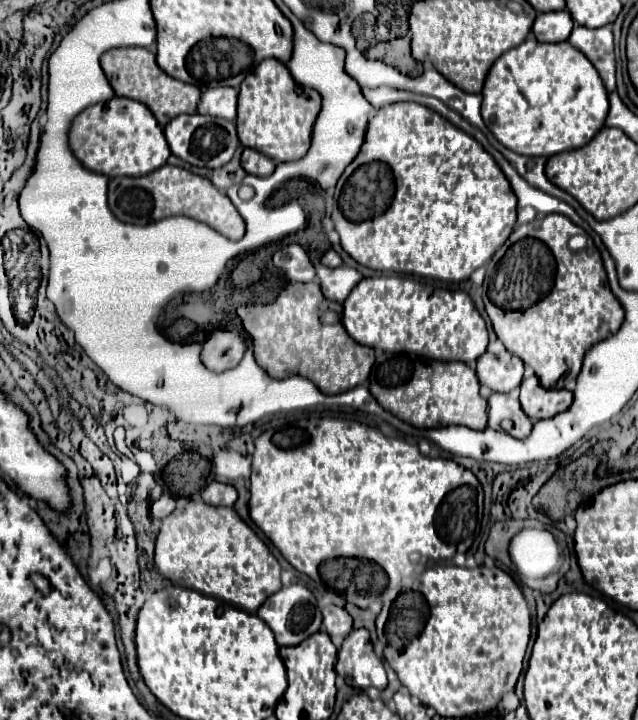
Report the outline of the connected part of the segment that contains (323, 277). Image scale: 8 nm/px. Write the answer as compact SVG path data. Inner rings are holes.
M318 265L316 271L318 271L318 279L322 285L324 297L338 301L338 303L344 303L346 297L350 295L350 291L354 289L354 285L362 279L362 275L356 269L346 267L346 265L340 265L336 269Z

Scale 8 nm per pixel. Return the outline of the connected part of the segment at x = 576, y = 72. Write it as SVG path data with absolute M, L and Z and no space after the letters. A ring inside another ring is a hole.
M528 37L522 45L506 51L496 59L482 89L482 119L492 135L510 151L530 157L550 157L562 151L584 147L604 125L608 115L608 93L598 71L568 41L538 43Z

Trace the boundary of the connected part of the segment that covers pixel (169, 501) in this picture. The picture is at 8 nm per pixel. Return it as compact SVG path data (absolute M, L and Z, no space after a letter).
M163 494L157 501L154 501L150 507L152 517L162 519L166 515L170 515L176 507L176 500L173 496Z

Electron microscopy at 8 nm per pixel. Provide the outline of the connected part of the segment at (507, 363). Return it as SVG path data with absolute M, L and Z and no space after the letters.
M502 351L498 355L484 353L476 361L478 381L498 393L510 393L512 389L516 389L522 381L522 373L524 363L508 351Z

